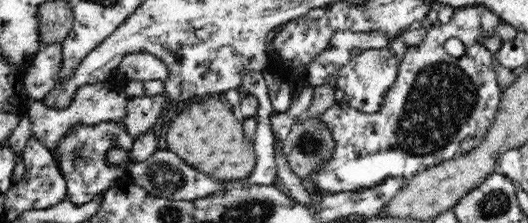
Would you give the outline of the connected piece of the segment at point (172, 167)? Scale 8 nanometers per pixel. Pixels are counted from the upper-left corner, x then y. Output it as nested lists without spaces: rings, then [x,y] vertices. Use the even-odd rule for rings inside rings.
[[[168,149],[155,151],[153,155],[149,155],[141,163],[129,162],[126,173],[131,175],[134,182],[144,187],[151,195],[170,199],[171,201],[203,199],[204,196],[212,195],[213,192],[225,191],[225,185],[231,184],[232,186],[235,183],[222,182],[197,171]]]

